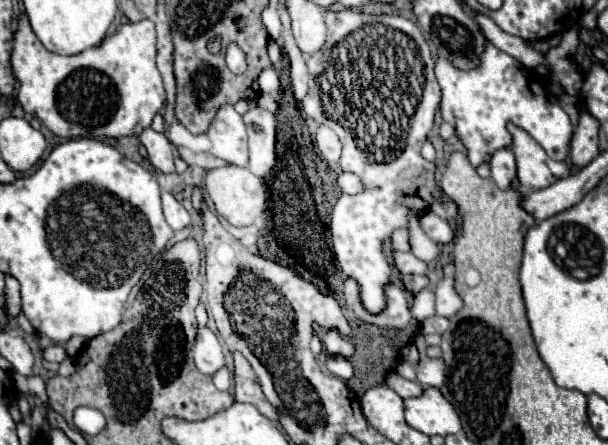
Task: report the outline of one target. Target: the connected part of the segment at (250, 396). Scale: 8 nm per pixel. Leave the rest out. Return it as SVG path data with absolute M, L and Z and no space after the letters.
M238 351L234 353L234 381L236 381L236 391L234 391L236 401L252 403L264 417L268 417L270 421L278 421L278 411L264 397L256 373Z

